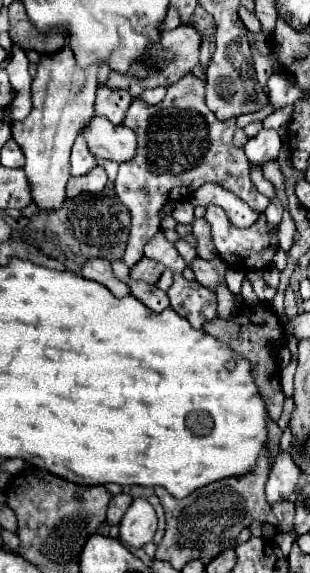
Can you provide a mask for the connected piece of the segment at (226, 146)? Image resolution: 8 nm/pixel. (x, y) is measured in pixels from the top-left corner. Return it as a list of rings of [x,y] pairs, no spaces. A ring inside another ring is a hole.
[[[186,78],[186,114],[178,112],[176,106],[146,106],[142,100],[136,98],[122,120],[122,124],[132,128],[138,136],[136,158],[126,164],[120,164],[116,178],[116,194],[132,214],[130,238],[122,258],[128,268],[132,268],[144,256],[146,242],[160,230],[158,210],[170,200],[188,198],[206,182],[224,186],[226,190],[234,192],[238,198],[248,202],[254,210],[264,212],[270,204],[270,200],[264,194],[260,194],[250,180],[250,162],[244,150],[236,146],[232,150],[236,120],[218,120],[212,114],[212,110],[208,110],[204,102],[204,92],[204,82]],[[184,126],[186,132],[174,132],[178,128],[182,130]]]

